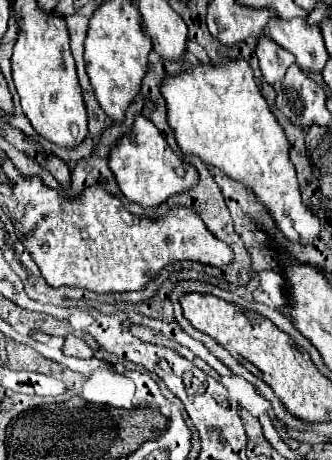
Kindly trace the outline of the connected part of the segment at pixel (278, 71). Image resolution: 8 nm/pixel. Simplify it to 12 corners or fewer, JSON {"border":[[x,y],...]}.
{"border":[[269,36],[257,40],[255,54],[269,84],[281,82],[295,56]]}

